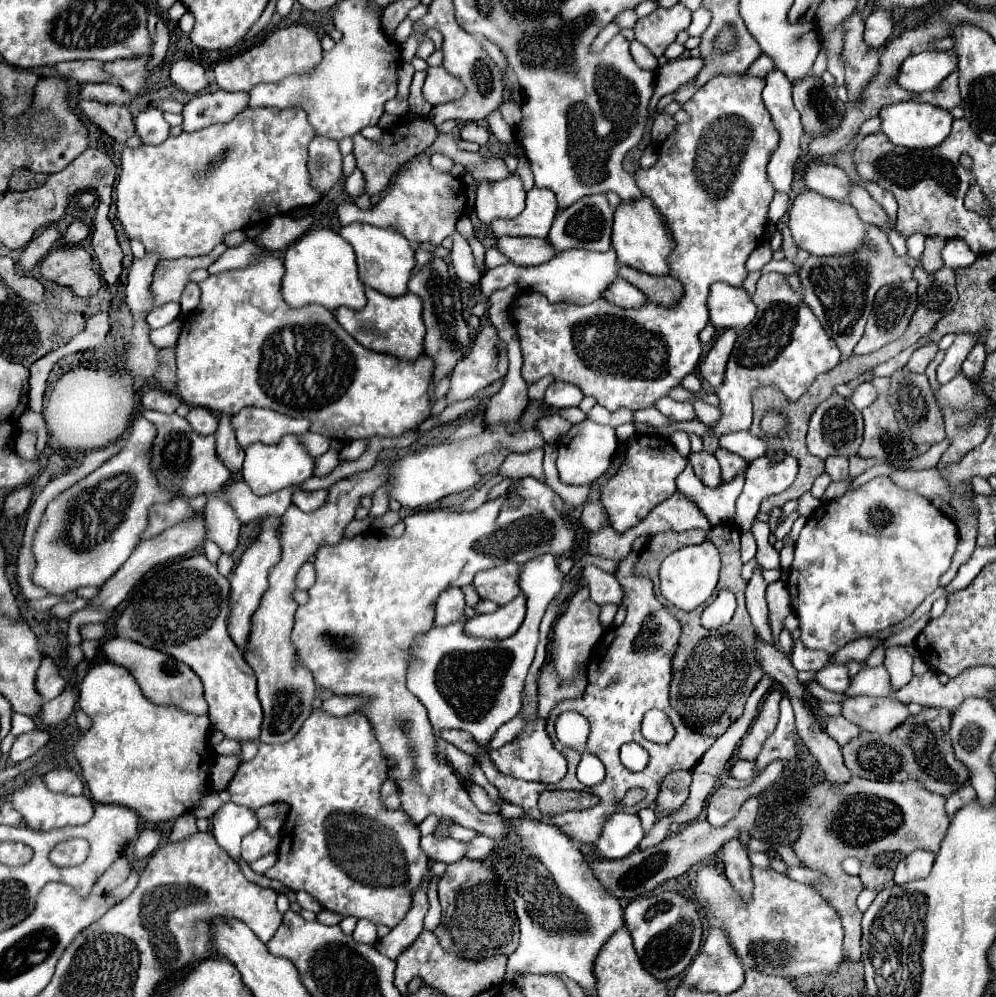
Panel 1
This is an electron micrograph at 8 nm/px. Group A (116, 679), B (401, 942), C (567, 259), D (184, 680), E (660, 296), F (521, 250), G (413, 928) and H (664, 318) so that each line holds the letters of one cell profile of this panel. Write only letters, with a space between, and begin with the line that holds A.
A
B G
C
D
E
F
H

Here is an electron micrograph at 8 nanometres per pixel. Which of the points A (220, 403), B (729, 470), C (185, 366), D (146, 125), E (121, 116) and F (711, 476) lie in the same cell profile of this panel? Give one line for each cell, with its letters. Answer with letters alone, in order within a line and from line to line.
A C
B
D
E
F

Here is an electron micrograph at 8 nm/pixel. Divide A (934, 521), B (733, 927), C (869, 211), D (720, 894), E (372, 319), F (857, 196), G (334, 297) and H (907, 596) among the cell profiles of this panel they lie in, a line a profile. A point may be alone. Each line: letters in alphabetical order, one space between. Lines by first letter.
A H
B D
C F
E
G

